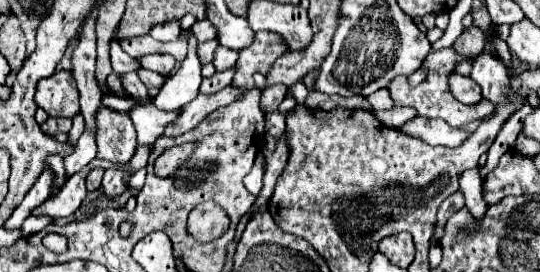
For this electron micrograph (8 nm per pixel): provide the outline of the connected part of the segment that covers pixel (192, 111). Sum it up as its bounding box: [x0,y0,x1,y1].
[163,87,239,137]

